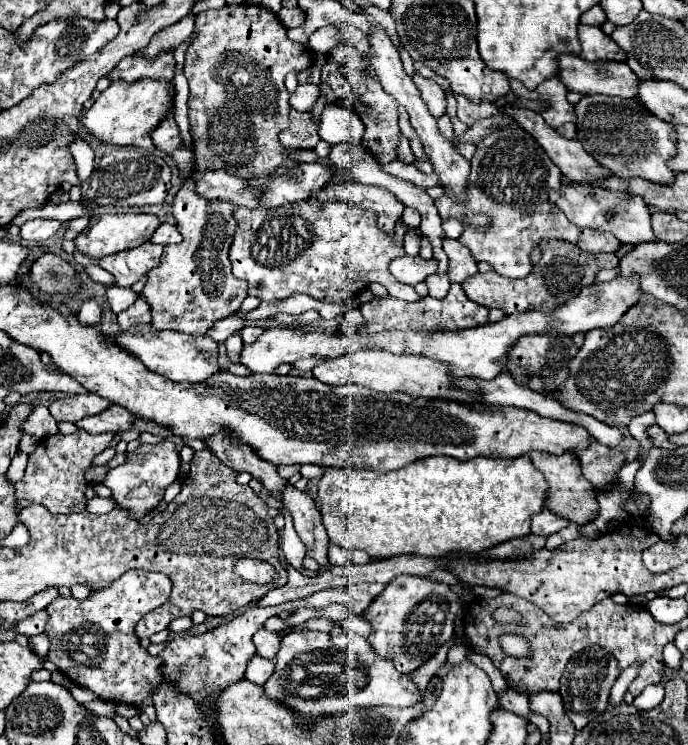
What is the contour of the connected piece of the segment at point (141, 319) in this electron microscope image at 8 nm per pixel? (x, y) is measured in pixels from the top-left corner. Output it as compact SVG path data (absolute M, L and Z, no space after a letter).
M139 294L137 300L135 300L135 304L131 304L127 310L119 312L117 320L119 320L119 328L121 328L121 330L129 330L129 328L135 326L135 324L151 322L151 308L149 308L149 304L147 304L147 302L141 298L141 294Z

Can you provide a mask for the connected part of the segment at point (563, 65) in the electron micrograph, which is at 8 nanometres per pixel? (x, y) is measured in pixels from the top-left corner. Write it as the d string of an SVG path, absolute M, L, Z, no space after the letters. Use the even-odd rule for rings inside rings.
M573 54L559 56L559 80L571 92L581 94L607 94L633 98L639 78L631 74L625 62L587 62Z

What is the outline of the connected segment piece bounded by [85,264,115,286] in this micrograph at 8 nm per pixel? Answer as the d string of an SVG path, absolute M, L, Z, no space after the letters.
M89 264L89 266L85 266L85 272L87 272L95 282L101 282L101 284L107 284L107 286L115 282L115 276L109 274L107 270L103 270L99 264Z

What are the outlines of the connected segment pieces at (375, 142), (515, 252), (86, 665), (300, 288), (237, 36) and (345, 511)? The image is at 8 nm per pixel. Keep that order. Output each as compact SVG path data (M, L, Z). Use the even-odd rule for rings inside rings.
M337 42L337 46L327 54L327 62L321 70L319 80L319 94L325 98L325 104L333 106L347 106L359 114L359 118L365 124L365 136L363 142L367 148L383 162L389 164L397 160L397 144L399 144L399 104L391 94L383 90L383 86L365 72L365 58L361 52L349 44L349 42Z
M517 124L497 128L493 134L477 142L477 152L471 158L471 174L467 178L467 200L457 202L449 194L435 200L439 216L443 220L457 218L463 224L459 241L471 251L477 262L489 262L493 270L505 278L523 278L533 270L531 250L549 238L565 240L579 246L585 252L617 252L621 246L613 234L579 228L567 220L567 216L549 202L549 192L561 188L561 170L543 156L543 148ZM465 212L485 214L491 222L479 230L464 223Z
M127 570L119 580L115 580L109 588L91 592L85 600L63 598L53 600L45 612L49 616L45 624L45 634L51 642L47 658L75 684L93 690L101 700L121 702L129 706L141 706L143 700L155 690L159 684L159 658L149 656L145 648L141 648L139 638L135 634L135 622L143 618L149 610L165 604L171 594L171 580L161 572L147 570Z
M307 200L267 212L239 206L235 214L239 230L235 232L229 258L233 274L249 282L251 296L277 300L303 292L317 300L339 302L353 298L371 282L381 282L387 292L399 300L421 300L413 286L403 284L389 274L389 262L405 252L401 244L379 230L371 210L343 202L321 204Z
M235 4L235 6L223 6L221 10L205 10L197 16L197 24L195 24L195 36L193 36L193 42L189 46L189 50L185 52L185 76L187 76L187 82L189 82L189 122L191 122L191 136L193 136L193 152L195 152L195 164L197 164L197 170L199 172L207 172L207 170L225 170L225 172L231 172L235 176L241 176L241 178L267 178L269 174L275 174L277 168L285 166L287 170L291 170L293 166L299 166L299 162L295 158L291 158L287 154L287 146L283 146L279 142L279 134L283 130L287 130L287 124L289 124L289 94L283 86L283 80L285 76L291 72L291 70L307 70L309 66L313 64L313 52L299 44L299 42L293 42L289 40L287 36L287 28L283 26L283 22L277 18L277 14L273 14L271 10L259 6L259 4Z
M433 456L433 458L427 458L423 462L413 462L411 466L405 466L401 470L395 470L395 472L371 472L371 470L351 470L351 468L327 468L317 484L319 492L319 502L321 502L321 516L323 516L323 526L327 530L327 536L331 542L335 542L337 546L341 548L347 548L347 550L365 550L373 560L383 560L383 558L391 558L391 556L397 556L397 554L405 554L405 552L413 552L413 554L425 556L425 557L443 557L451 552L465 552L465 554L471 554L471 552L479 552L479 550L485 550L485 548L491 548L491 546L497 546L501 542L507 542L511 538L521 538L521 536L527 536L531 530L531 516L537 514L541 508L543 508L543 498L545 498L545 492L547 492L547 482L543 482L543 476L539 476L539 470L533 468L531 460L527 456L519 456L519 458L485 458L485 456L477 456L473 460L467 460L467 462L459 462L459 460L453 460L453 458L443 458L443 456Z

